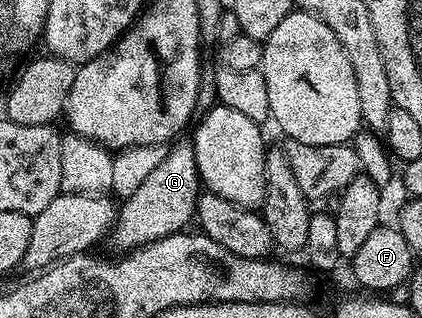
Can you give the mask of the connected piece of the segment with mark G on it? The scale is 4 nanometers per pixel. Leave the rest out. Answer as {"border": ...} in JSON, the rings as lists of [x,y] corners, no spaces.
{"border":[[[191,142],[179,143],[172,143],[166,149],[168,152],[156,159],[153,170],[139,182],[136,192],[122,201],[117,218],[117,233],[124,249],[152,244],[154,240],[184,231],[190,225],[187,223],[195,220],[195,207],[201,191],[195,146]]]}

